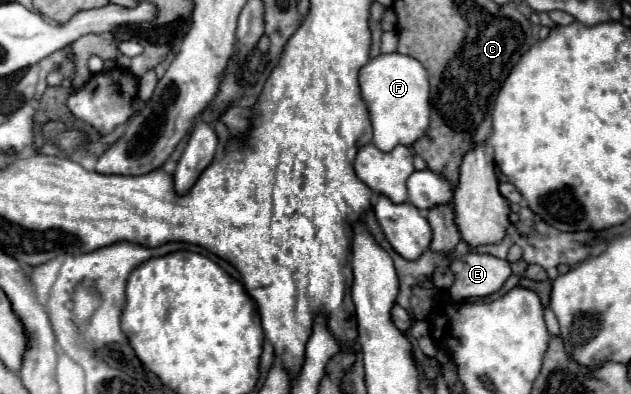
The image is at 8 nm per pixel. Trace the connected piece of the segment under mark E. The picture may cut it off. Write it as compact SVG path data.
M466 254L460 260L450 262L454 272L454 284L448 290L452 302L460 304L464 298L470 296L490 296L502 290L504 282L510 278L512 270L506 260L500 260L490 254Z

